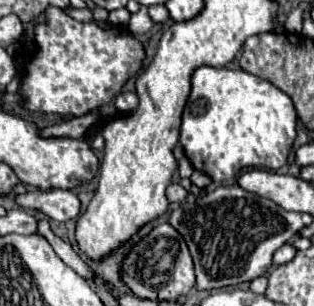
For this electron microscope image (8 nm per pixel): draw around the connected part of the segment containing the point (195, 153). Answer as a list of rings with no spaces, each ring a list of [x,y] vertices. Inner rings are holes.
[[[211,66],[197,68],[191,84],[193,88],[191,88],[191,96],[183,112],[179,142],[195,170],[207,174],[215,184],[223,184],[249,168],[279,170],[281,166],[287,164],[289,152],[297,136],[297,130],[295,130],[297,114],[293,110],[291,98],[285,92],[275,88],[271,82],[255,74],[249,74],[245,70],[211,68]]]

